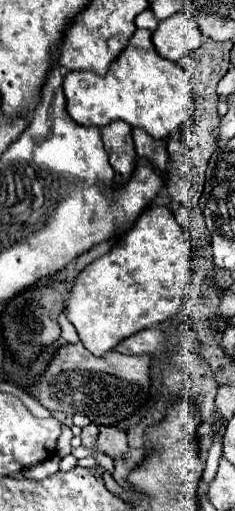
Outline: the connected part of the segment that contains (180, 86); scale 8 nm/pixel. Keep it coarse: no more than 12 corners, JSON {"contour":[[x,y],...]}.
{"contour":[[136,29],[100,79],[64,77],[84,127],[126,121],[168,139],[194,115],[184,69]]}

